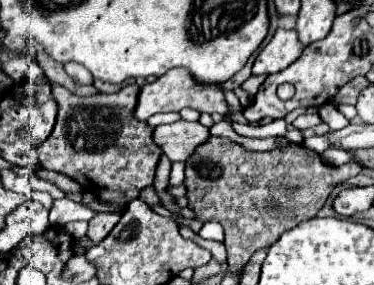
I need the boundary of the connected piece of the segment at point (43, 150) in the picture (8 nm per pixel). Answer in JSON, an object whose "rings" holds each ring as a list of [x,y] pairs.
{"rings":[[[54,85],[52,97],[58,103],[58,117],[50,137],[36,149],[42,167],[76,179],[100,201],[118,207],[134,201],[144,187],[152,185],[162,155],[152,141],[152,127],[132,117],[138,89],[138,85],[126,85],[114,95],[76,97],[68,89]]]}

